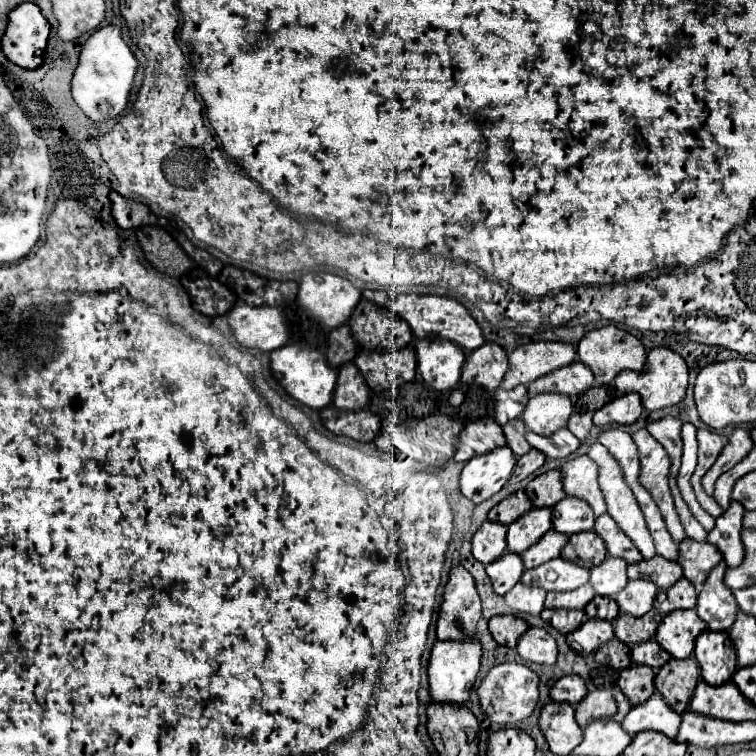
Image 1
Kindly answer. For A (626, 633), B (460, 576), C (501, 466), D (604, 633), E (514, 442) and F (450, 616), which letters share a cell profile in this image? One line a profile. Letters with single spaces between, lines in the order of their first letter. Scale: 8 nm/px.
A
B F
C
D
E

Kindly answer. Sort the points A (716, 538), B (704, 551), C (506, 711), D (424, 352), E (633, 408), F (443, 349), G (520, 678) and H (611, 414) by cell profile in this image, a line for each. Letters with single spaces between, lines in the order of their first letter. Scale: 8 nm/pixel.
A
B
C G
D F
E H

